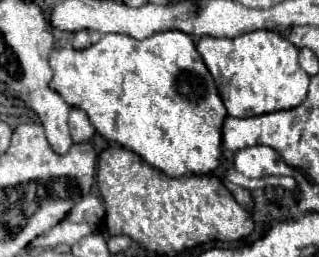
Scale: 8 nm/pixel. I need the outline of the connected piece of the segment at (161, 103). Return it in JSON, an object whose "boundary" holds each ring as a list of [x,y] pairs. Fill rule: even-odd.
{"boundary":[[[180,29],[160,31],[146,39],[106,33],[88,49],[62,47],[50,55],[54,79],[50,87],[70,105],[86,111],[90,123],[102,137],[140,155],[148,165],[162,171],[166,177],[186,177],[214,173],[222,163],[222,125],[228,111],[222,103],[216,81],[200,61],[188,33]]]}

